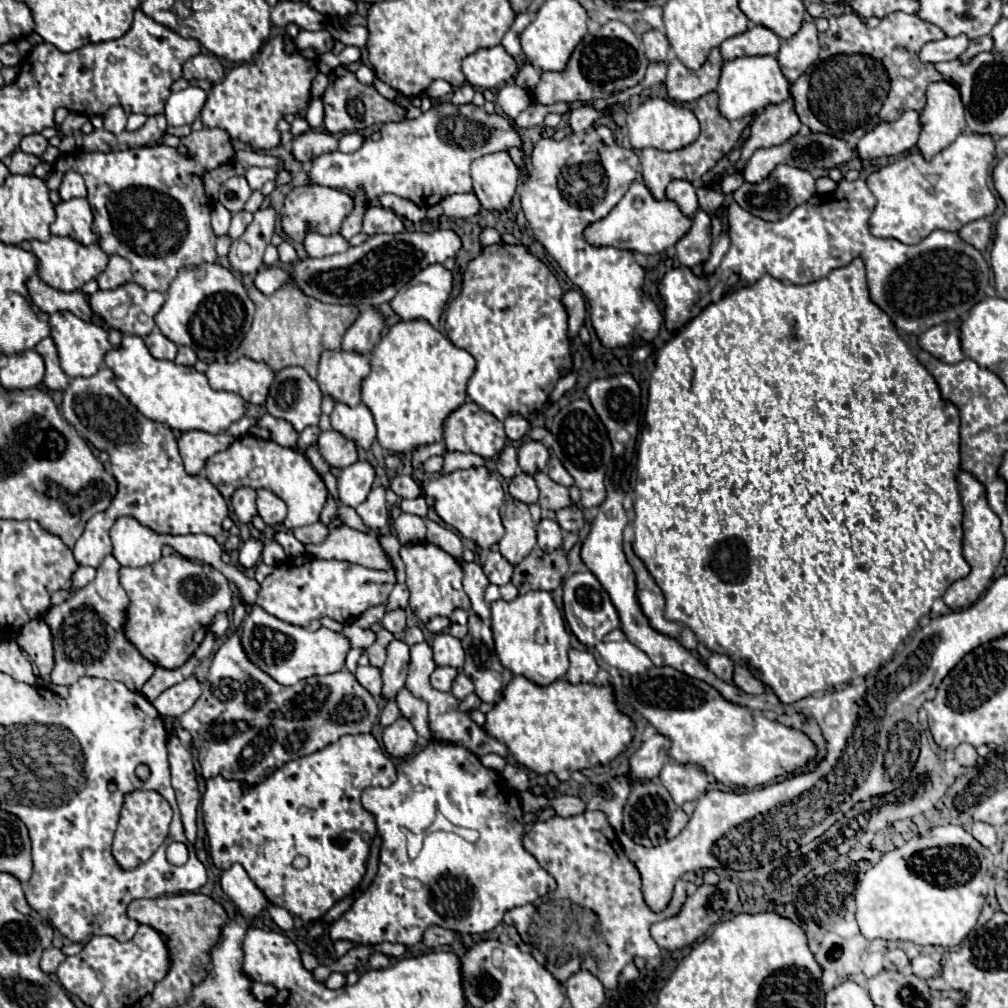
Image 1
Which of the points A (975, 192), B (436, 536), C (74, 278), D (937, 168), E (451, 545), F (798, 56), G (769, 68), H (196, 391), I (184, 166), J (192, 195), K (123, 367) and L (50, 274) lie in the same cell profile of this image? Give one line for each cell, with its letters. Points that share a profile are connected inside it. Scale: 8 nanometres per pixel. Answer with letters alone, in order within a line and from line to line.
A D
B E
C L
F
G
H K
I J

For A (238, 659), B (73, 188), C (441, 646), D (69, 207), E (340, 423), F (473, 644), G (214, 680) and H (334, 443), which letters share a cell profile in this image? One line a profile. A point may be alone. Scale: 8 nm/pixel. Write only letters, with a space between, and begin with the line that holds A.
A G
B
C
D
E
F
H

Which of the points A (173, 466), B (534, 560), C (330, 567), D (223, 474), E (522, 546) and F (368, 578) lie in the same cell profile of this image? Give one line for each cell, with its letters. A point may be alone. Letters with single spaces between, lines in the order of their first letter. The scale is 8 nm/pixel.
A
B
C F
D
E

